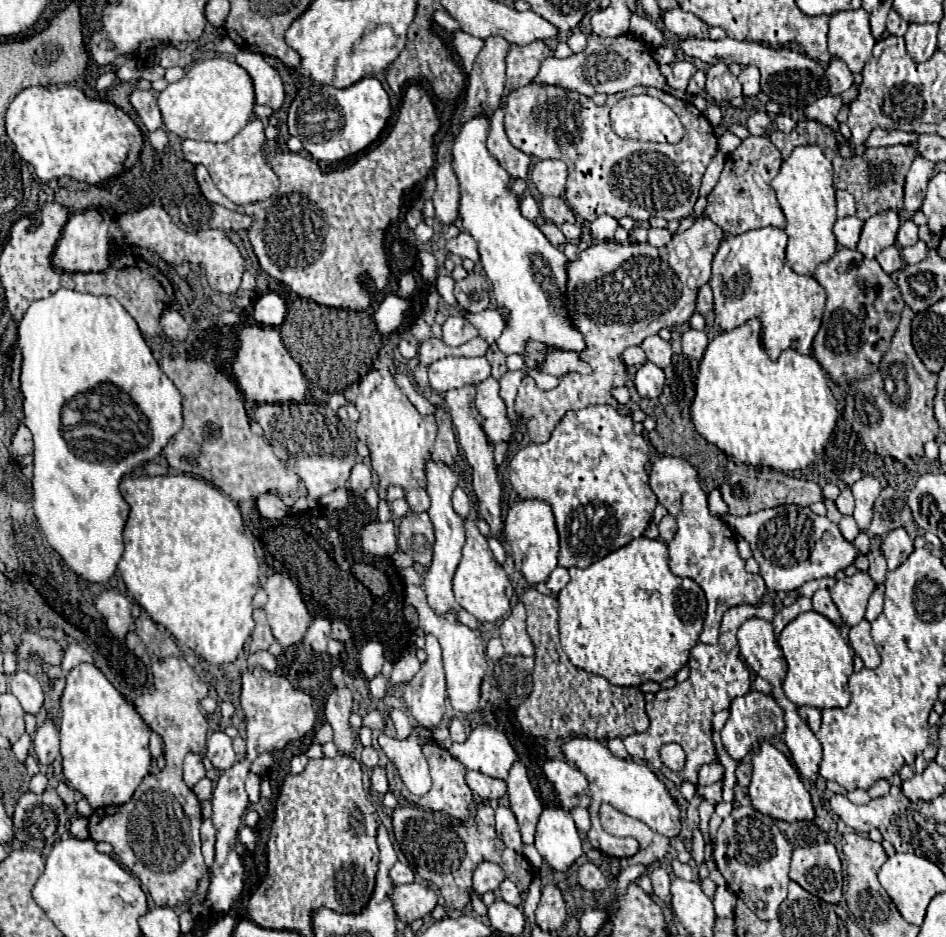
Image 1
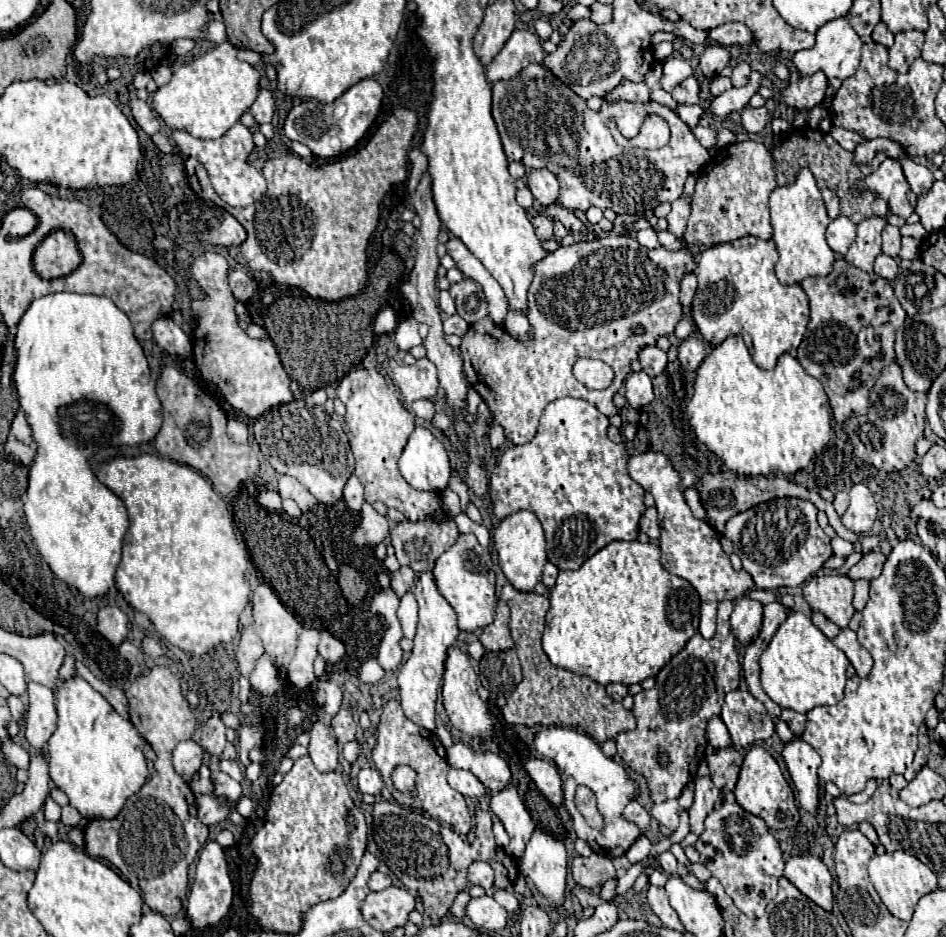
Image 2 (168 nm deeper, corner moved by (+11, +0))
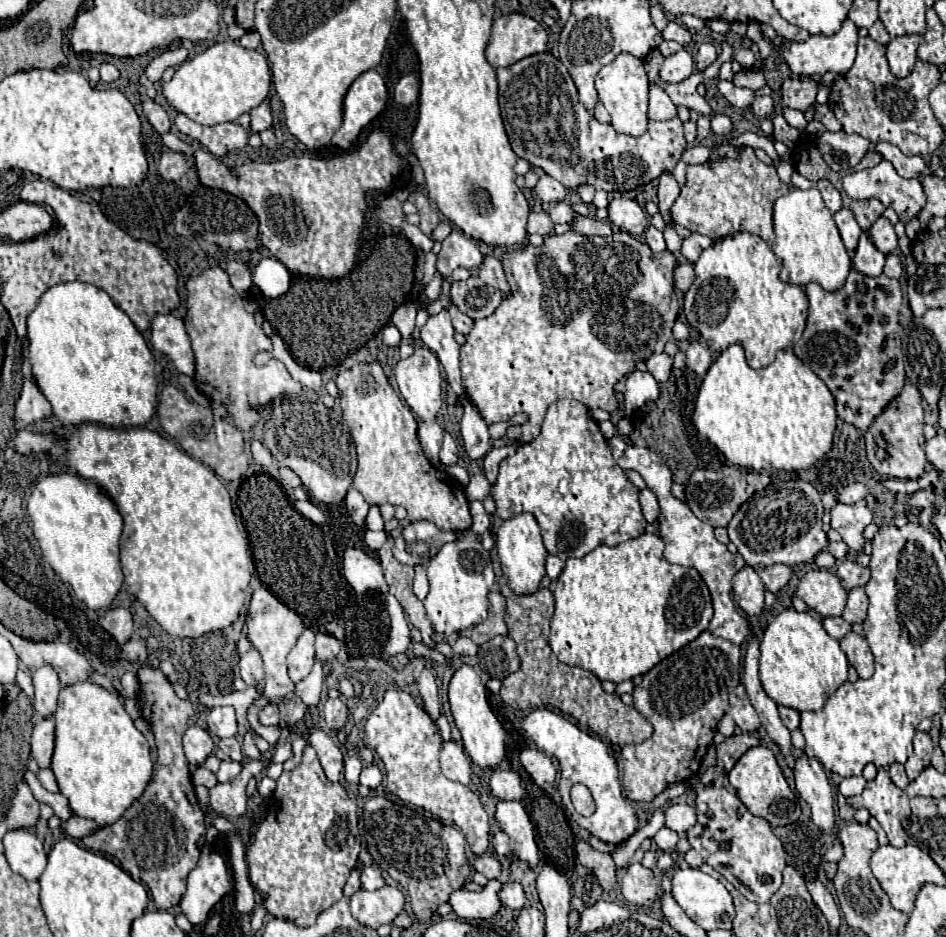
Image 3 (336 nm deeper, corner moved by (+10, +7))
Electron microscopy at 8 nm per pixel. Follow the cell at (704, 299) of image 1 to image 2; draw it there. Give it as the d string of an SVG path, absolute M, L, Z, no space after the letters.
M693 272L683 276L683 280L681 280L681 294L679 294L679 300L681 300L683 306L691 306L695 288L697 288L697 276Z

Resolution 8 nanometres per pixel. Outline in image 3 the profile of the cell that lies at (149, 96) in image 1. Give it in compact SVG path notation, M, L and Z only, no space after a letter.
M146 99L146 101L142 103L142 107L144 107L146 119L152 123L152 127L154 127L158 133L166 133L166 131L170 129L170 119L168 119L166 111L164 111L158 103L154 103L152 99Z

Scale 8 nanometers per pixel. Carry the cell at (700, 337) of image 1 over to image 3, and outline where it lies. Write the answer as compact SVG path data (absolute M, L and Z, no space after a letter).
M692 341L690 347L686 349L686 365L700 377L704 377L706 369L710 367L712 363L712 357L710 357L710 351L706 345L702 345L700 341Z

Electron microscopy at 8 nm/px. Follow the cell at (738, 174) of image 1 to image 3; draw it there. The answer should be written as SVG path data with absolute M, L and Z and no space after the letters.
M742 147L736 159L720 157L704 165L688 165L686 185L682 187L680 197L672 205L670 213L678 225L706 235L712 241L736 231L748 231L772 245L772 203L788 191L790 187L778 179L774 165L758 161L752 147Z

